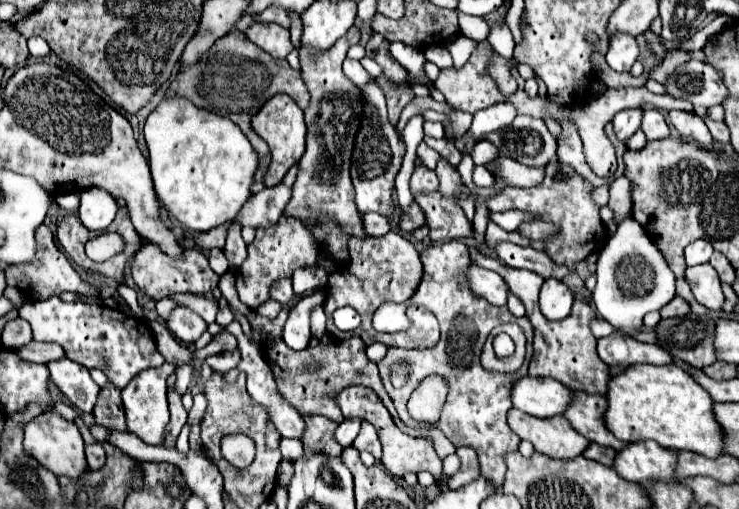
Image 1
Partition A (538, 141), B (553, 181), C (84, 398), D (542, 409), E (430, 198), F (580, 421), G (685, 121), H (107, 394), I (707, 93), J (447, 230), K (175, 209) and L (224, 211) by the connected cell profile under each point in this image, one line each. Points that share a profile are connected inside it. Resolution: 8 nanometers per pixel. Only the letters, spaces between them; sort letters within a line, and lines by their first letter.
A
B
C
D
E J
F
G
H
I
K L

